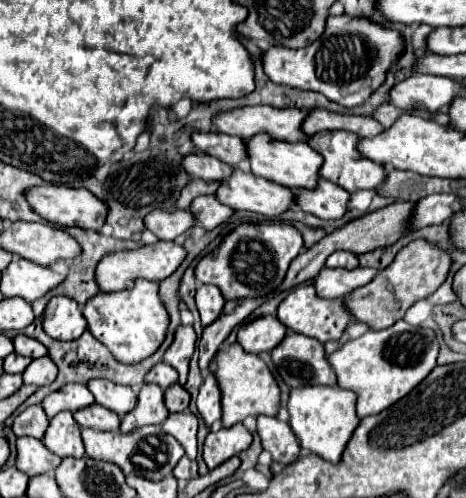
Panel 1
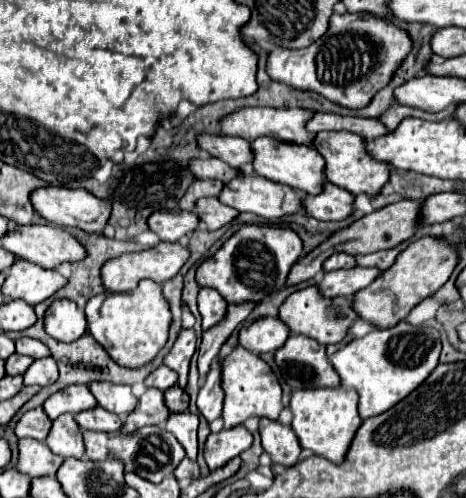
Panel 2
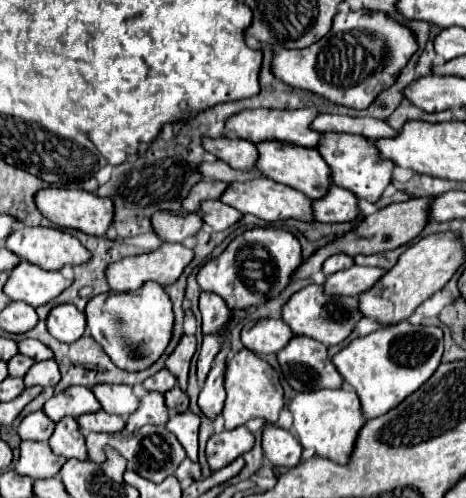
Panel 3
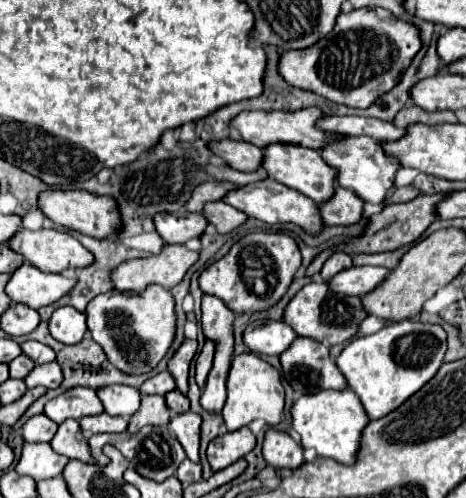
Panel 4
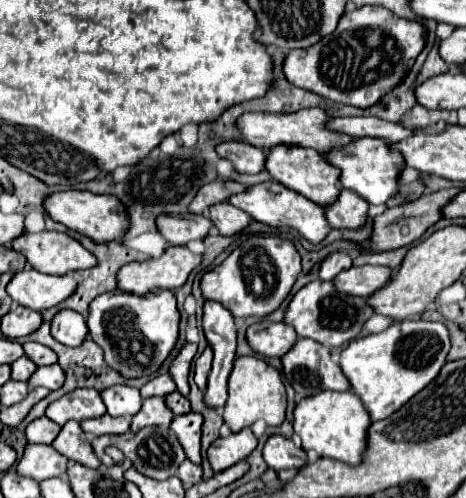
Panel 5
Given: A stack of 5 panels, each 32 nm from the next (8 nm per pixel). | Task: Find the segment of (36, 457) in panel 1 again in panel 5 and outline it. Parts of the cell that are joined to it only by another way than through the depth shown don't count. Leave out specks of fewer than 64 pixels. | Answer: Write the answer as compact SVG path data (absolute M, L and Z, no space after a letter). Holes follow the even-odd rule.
M26 444L24 456L18 462L16 470L20 476L34 478L36 482L48 480L48 478L62 478L66 476L68 458L60 456L52 446L48 444Z

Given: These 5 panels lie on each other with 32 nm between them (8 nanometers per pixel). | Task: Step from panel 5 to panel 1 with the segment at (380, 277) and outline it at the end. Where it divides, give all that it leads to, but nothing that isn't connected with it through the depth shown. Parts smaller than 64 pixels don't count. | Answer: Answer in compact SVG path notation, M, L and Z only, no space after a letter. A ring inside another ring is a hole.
M322 268L320 274L312 280L312 286L316 290L316 296L320 298L342 298L348 292L368 284L378 270L374 268L354 268L354 270L344 270L344 268Z

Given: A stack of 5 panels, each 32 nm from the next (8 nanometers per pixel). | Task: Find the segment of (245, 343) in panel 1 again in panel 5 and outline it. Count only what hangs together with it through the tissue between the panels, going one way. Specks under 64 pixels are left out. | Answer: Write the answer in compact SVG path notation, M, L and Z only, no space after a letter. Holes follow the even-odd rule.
M272 322L272 326L264 330L252 330L252 328L246 330L246 340L250 348L262 356L276 356L276 358L284 356L284 352L292 348L296 338L298 336L294 328L284 322Z

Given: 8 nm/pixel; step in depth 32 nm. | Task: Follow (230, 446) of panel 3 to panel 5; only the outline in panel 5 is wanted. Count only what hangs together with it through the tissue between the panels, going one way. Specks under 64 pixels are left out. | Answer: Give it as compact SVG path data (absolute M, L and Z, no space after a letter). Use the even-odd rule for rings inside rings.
M242 428L236 434L230 434L228 438L218 438L208 448L208 460L214 472L222 472L228 466L244 460L254 448L258 440L252 434L250 428Z

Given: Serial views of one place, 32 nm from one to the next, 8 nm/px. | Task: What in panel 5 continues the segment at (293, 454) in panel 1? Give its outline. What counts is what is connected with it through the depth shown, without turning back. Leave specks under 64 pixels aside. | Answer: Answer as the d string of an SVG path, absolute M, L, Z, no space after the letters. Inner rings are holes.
M270 434L264 444L264 460L270 468L282 470L300 470L304 464L308 464L306 452L302 448L296 448L292 438L286 438L282 434Z

